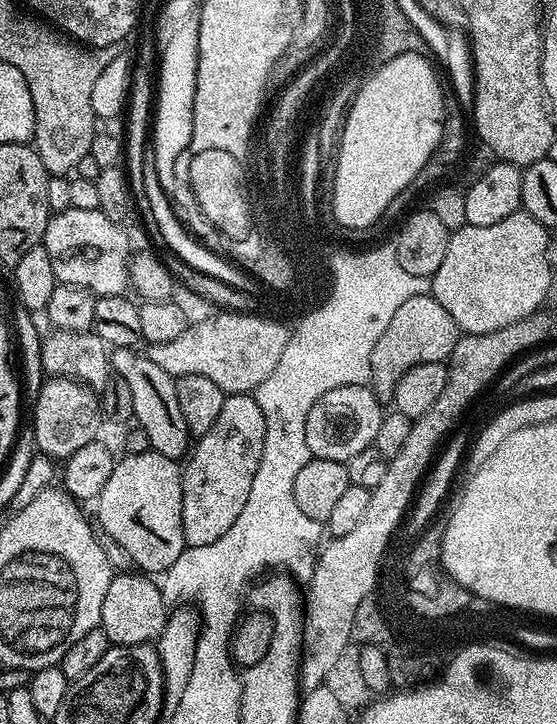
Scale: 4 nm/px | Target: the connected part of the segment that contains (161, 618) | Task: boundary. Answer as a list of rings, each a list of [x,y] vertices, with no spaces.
[[[124,570],[113,575],[110,586],[106,589],[99,627],[112,646],[152,644],[163,634],[169,611],[166,597],[155,579],[132,570]]]

